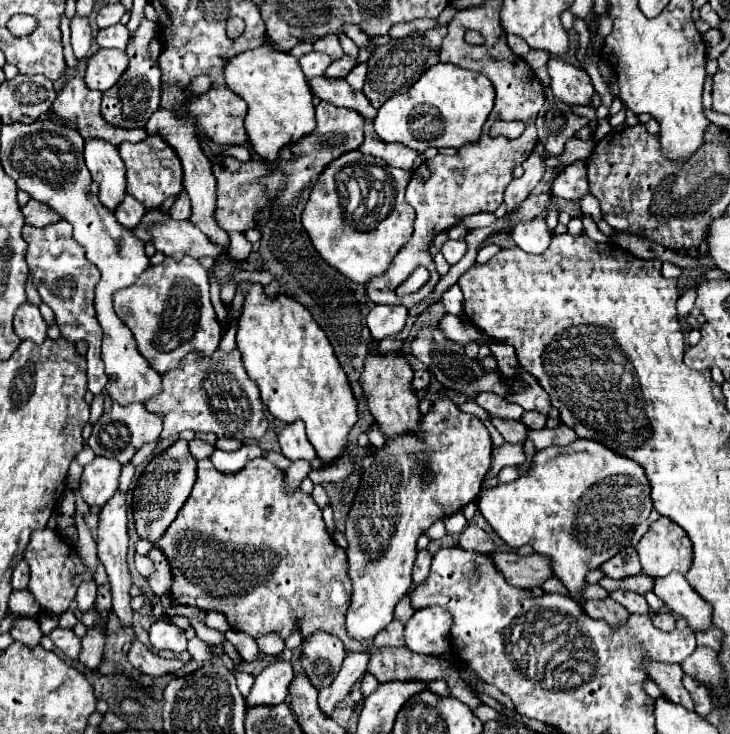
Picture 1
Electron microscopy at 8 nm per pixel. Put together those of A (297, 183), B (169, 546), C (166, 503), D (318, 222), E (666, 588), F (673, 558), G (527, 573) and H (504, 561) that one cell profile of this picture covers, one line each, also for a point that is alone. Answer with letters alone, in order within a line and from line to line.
A
B
C
D
E
F
G H

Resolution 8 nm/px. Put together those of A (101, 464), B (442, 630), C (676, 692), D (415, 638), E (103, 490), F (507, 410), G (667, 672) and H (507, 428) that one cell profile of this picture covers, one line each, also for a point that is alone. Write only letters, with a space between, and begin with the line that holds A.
A E
B D
C G
F
H

